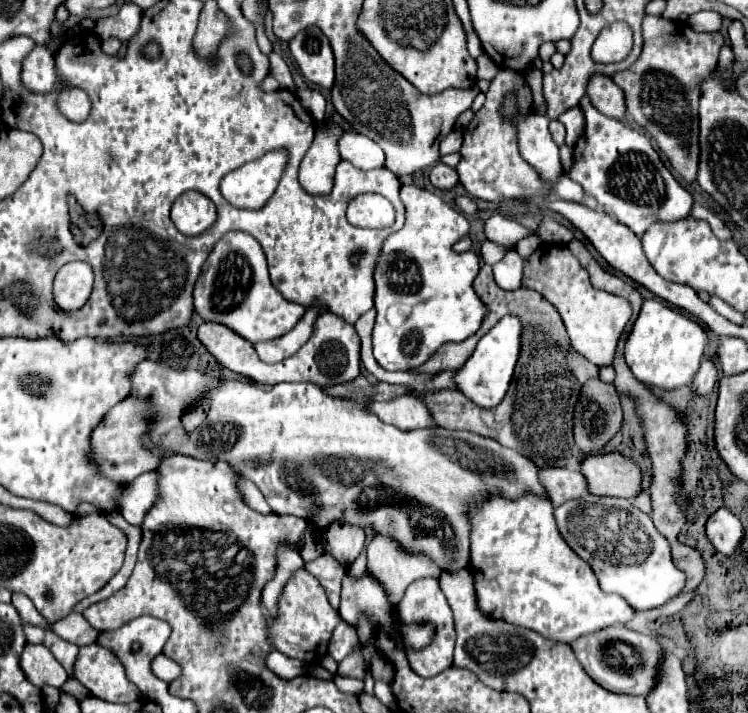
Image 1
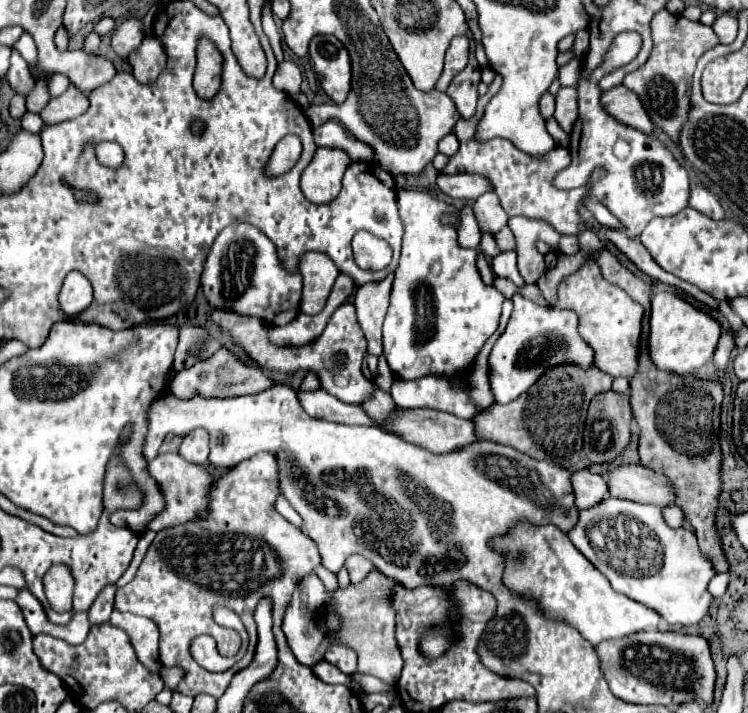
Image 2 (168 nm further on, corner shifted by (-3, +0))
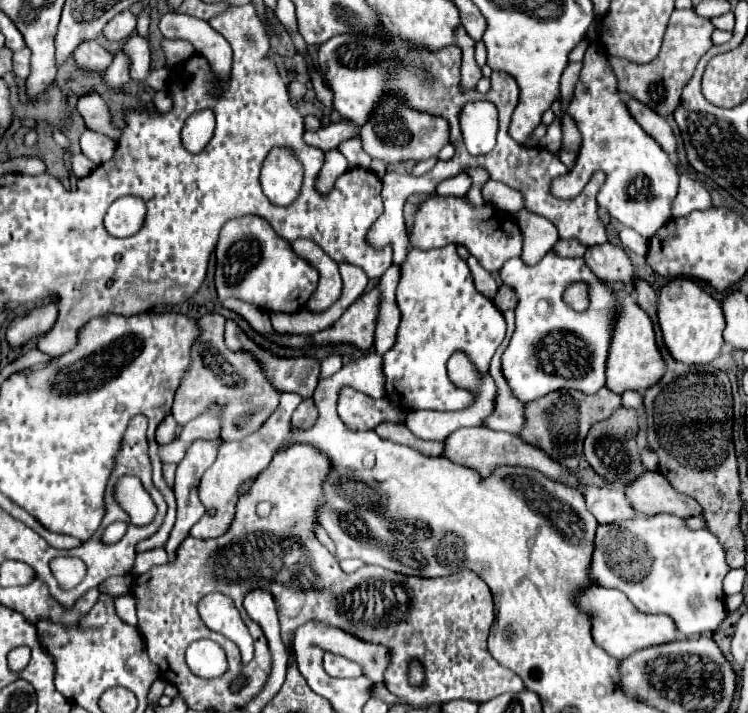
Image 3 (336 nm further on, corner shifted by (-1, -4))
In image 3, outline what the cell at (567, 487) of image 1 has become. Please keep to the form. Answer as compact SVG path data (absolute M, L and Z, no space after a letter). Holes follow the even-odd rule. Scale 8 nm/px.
M587 486L583 490L585 494L585 504L587 510L597 518L597 522L623 522L625 518L633 518L637 516L637 512L629 506L623 488L615 488L615 486Z

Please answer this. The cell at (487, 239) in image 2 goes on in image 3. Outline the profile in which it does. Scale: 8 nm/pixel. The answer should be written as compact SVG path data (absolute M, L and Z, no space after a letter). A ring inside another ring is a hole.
M433 196L425 200L417 210L411 244L421 250L441 248L447 244L463 244L485 270L497 272L507 258L521 254L521 240L523 240L521 232L517 230L517 224L513 220L503 220L503 218L513 218L513 216L503 214L489 204L481 208L473 208L469 206L469 202L465 202L465 198Z

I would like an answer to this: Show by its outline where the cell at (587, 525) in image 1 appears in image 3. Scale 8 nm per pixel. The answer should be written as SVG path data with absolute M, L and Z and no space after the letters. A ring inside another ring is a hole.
M669 514L635 516L621 524L601 524L595 532L593 554L589 562L589 576L603 588L621 590L641 612L665 614L673 618L677 630L685 636L713 632L725 618L721 582L729 572L725 552L709 530L687 530L685 520Z

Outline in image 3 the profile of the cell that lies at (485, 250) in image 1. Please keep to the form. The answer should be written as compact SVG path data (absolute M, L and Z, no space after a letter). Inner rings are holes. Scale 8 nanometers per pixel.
M557 240L553 246L553 252L561 258L577 258L577 256L583 256L585 250L587 248L577 240Z

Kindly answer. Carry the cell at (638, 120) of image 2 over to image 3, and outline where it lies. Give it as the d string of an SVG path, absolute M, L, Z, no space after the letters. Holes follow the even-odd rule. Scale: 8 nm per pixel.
M625 100L625 106L629 110L629 114L635 118L635 122L667 152L673 154L675 152L675 136L671 132L671 126L667 124L667 120L659 114L655 114L653 110L649 110L645 104L637 102L637 100Z

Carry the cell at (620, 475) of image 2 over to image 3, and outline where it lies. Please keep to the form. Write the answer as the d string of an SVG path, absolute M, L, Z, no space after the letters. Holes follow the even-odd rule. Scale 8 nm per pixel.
M645 470L637 480L625 486L625 496L635 512L647 516L661 512L681 518L701 516L701 506L693 498L677 492L659 472Z

